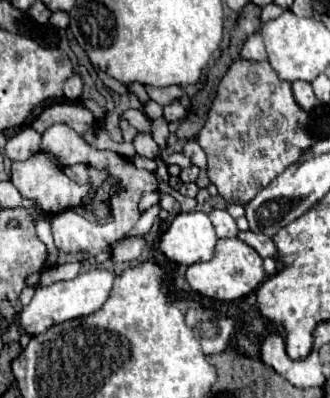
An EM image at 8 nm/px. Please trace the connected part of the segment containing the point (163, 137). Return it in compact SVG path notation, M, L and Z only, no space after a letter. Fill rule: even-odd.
M164 118L153 121L151 124L151 131L154 140L158 143L160 149L157 156L161 156L161 153L165 150L167 146L167 139L170 134L168 129L168 123Z

